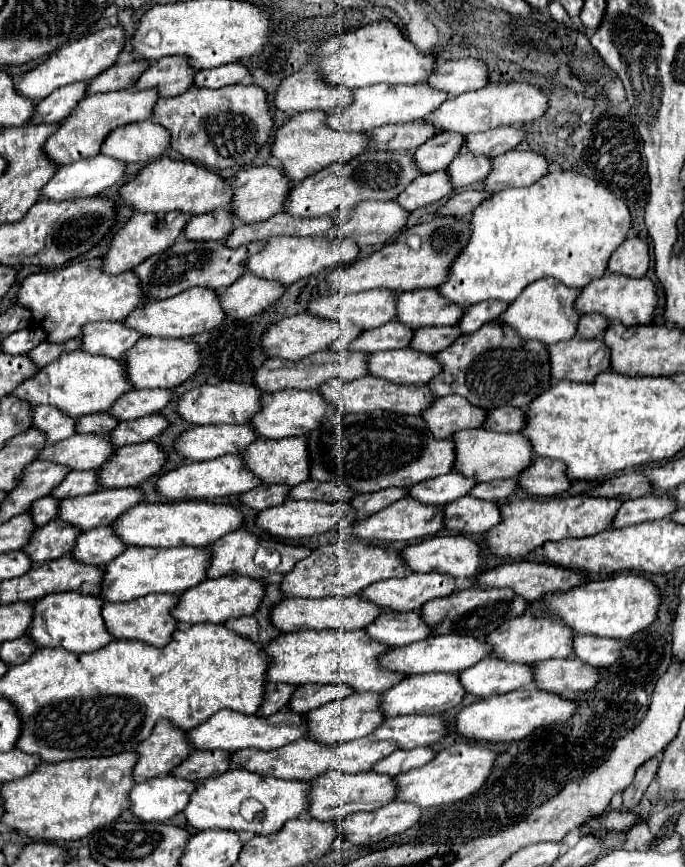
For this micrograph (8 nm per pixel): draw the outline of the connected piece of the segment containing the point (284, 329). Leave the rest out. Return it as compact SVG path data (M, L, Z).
M300 313L300 315L294 315L294 317L288 317L276 325L272 325L268 331L266 331L266 337L262 337L262 347L266 349L266 355L270 357L282 357L282 359L290 359L290 361L298 361L310 353L316 353L316 351L322 351L326 347L330 347L332 341L336 341L340 335L348 335L348 341L352 341L354 337L358 337L364 329L354 329L352 325L342 325L338 321L330 321L330 319L324 319L324 317L318 317L318 315L312 315L312 313Z

